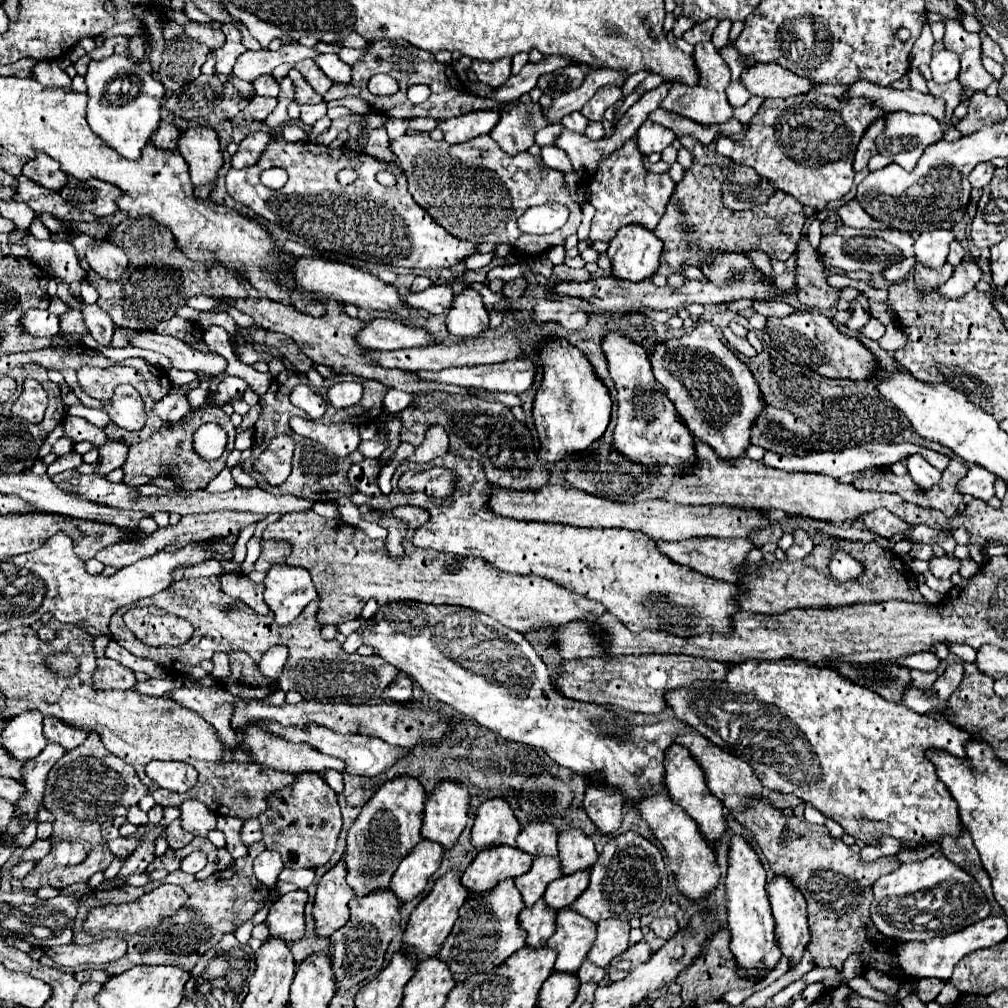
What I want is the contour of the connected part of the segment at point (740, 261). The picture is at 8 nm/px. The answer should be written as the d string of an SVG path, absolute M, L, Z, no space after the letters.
M724 252L718 254L712 262L700 262L698 268L708 280L716 280L716 284L720 284L720 280L728 280L728 276L736 276L736 272L744 272L744 268L754 268L754 264L744 254Z

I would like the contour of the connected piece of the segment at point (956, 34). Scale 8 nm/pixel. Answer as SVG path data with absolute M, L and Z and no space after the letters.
M946 20L944 46L960 56L958 82L970 90L986 90L994 78L982 66L978 34L966 32L956 20Z

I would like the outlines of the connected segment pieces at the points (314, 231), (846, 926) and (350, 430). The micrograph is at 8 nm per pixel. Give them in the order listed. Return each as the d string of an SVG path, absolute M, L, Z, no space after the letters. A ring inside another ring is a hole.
M272 132L272 140L256 166L228 170L226 188L236 202L286 230L292 236L292 242L310 246L336 262L350 264L362 260L396 268L434 270L452 268L476 254L476 244L454 238L416 204L408 192L406 176L396 162L384 162L364 152L348 148L332 150L306 140L286 142L278 132ZM268 166L280 166L288 172L288 184L282 190L268 190L260 184L260 174ZM342 168L354 168L358 180L350 186L338 184L336 174ZM380 170L390 170L398 184L394 188L380 186L376 182Z
M748 796L746 810L732 810L732 816L744 828L754 832L754 840L766 856L772 872L788 880L792 878L796 888L804 894L812 932L808 950L814 956L816 966L832 966L840 972L844 960L850 954L858 954L864 962L864 970L874 968L888 976L892 972L900 972L894 942L880 934L870 920L872 884L880 876L894 872L902 864L900 860L886 856L878 858L876 862L862 862L860 854L854 854L840 838L832 838L826 826L808 824L795 816L784 816L762 796ZM782 832L788 832L788 836L782 838Z
M294 416L290 418L290 428L292 432L304 438L320 442L336 456L352 454L362 440L358 434L358 426L352 426L352 424L322 424L322 422L312 422L312 420Z

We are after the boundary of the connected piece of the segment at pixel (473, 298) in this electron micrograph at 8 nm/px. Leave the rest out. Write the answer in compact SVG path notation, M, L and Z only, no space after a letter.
M466 288L456 294L446 324L454 336L482 334L488 328L488 310L482 304L482 296L472 288Z

